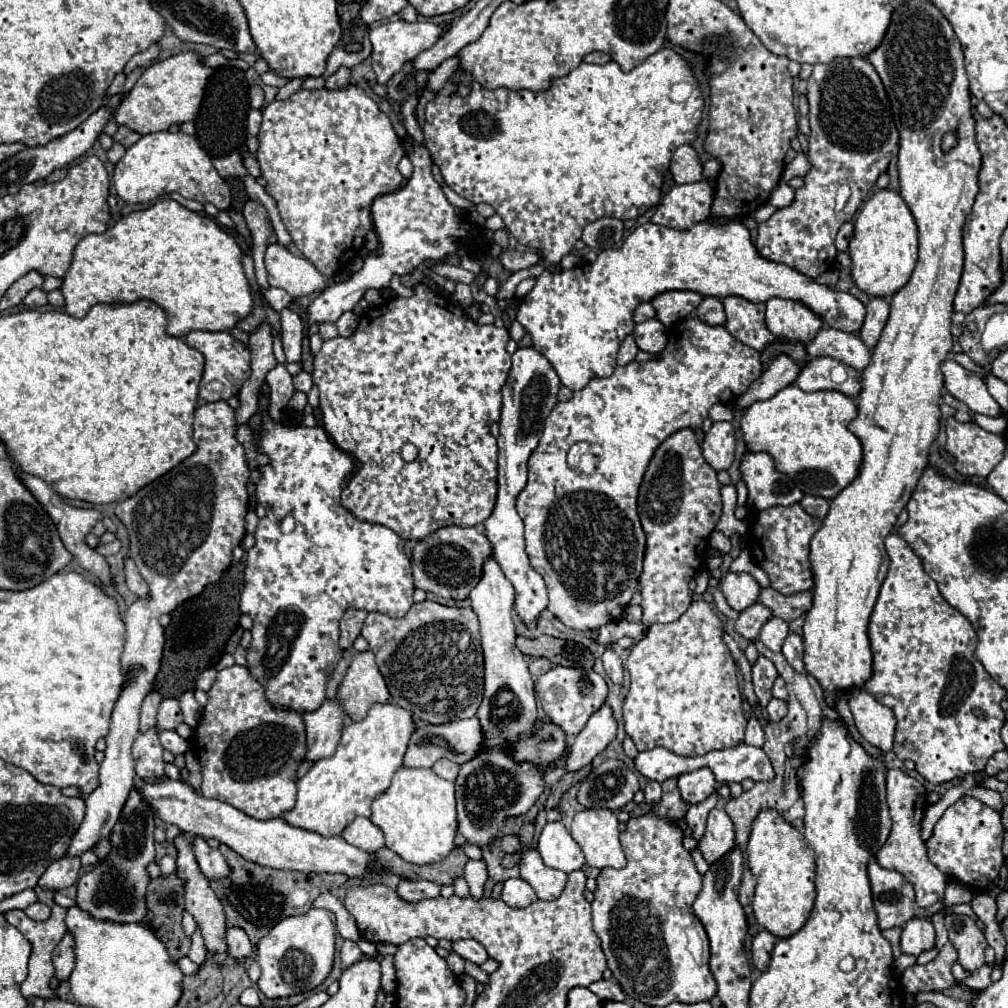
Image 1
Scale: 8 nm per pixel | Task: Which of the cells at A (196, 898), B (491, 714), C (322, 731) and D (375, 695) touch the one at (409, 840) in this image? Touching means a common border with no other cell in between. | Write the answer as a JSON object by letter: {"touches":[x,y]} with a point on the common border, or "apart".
{"A":"apart","B":{"touches":[455,807]},"C":"apart","D":"apart"}

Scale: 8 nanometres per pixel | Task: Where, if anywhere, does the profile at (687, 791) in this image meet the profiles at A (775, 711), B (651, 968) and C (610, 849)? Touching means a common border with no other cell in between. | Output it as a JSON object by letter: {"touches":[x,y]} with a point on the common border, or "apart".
{"A":"apart","B":{"touches":[680,793]},"C":"apart"}

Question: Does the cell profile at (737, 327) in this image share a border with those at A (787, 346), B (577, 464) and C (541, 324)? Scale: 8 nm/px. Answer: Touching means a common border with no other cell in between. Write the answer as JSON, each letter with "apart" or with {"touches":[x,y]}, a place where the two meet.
{"A":{"touches":[768,329]},"B":{"touches":[740,340]},"C":{"touches":[744,298]}}

